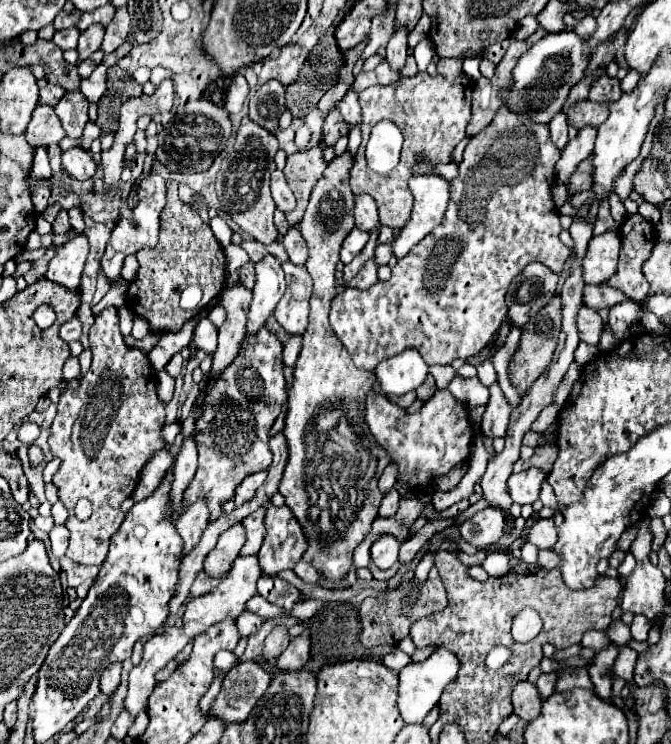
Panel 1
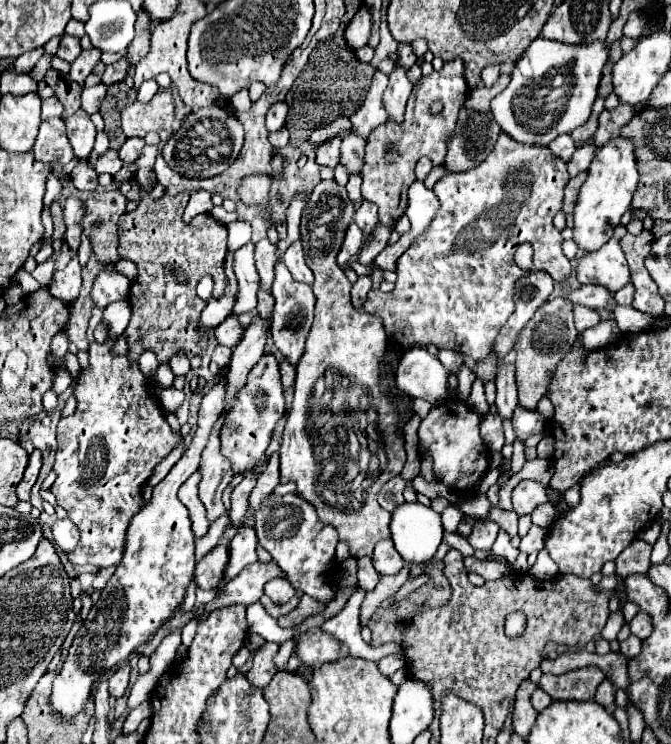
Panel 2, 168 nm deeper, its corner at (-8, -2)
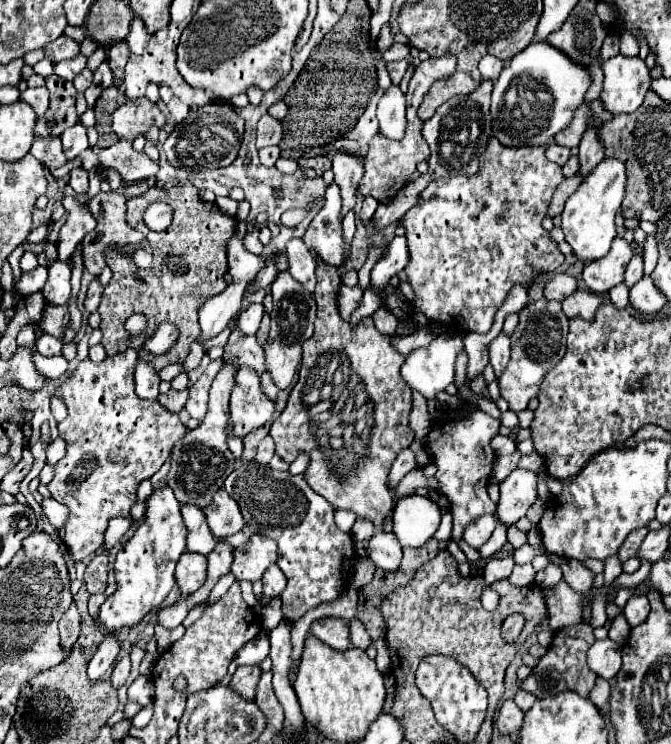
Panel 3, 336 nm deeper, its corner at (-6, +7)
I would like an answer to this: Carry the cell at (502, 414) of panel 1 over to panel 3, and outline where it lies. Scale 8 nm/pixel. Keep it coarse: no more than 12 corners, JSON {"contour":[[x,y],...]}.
{"contour":[[504,333],[490,345],[490,365],[500,377],[510,361],[510,339]]}

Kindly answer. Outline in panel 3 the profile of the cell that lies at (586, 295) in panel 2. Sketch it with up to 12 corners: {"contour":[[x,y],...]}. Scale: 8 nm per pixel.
{"contour":[[550,275],[544,297],[562,301],[576,293],[572,275]]}

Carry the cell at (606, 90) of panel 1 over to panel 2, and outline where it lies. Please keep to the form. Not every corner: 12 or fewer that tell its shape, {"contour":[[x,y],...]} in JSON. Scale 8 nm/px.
{"contour":[[630,106],[604,110],[592,138],[594,148],[618,136],[634,112]]}

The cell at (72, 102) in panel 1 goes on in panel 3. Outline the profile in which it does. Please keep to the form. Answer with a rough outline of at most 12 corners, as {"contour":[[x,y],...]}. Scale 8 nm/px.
{"contour":[[82,121],[64,129],[62,145],[68,159],[88,149]]}

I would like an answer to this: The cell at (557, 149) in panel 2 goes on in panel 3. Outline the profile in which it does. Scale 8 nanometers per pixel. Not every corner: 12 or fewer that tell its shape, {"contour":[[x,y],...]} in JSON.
{"contour":[[556,141],[546,147],[550,161],[564,165],[570,157],[570,149]]}

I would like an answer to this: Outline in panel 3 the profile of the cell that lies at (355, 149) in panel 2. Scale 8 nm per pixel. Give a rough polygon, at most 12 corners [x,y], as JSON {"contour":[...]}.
{"contour":[[332,155],[334,181],[342,189],[342,215],[356,205],[364,177],[360,155]]}

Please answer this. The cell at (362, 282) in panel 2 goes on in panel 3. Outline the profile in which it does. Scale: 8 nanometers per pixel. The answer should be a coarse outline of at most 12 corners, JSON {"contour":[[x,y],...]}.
{"contour":[[340,287],[340,315],[350,313],[362,301],[362,287]]}

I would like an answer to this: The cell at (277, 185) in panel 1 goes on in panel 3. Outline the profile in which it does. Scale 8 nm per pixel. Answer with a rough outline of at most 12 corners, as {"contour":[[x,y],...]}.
{"contour":[[262,147],[260,162],[274,166],[280,158],[280,147]]}

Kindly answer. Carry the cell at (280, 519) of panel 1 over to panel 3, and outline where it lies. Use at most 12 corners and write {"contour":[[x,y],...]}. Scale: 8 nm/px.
{"contour":[[238,465],[224,487],[278,543],[284,619],[334,601],[350,533],[302,475]]}

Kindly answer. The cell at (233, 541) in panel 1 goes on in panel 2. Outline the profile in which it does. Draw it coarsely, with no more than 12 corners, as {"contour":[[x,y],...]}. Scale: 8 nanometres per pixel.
{"contour":[[222,546],[210,550],[192,580],[202,590],[216,590],[228,562]]}

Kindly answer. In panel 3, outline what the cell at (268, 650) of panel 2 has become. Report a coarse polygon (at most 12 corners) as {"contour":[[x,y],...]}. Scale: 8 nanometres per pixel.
{"contour":[[260,665],[238,667],[230,685],[252,699]]}

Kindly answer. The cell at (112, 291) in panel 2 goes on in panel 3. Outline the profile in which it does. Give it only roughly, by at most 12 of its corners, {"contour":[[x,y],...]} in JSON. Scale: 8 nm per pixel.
{"contour":[[98,279],[90,283],[84,307],[88,313],[98,309],[104,285]]}

